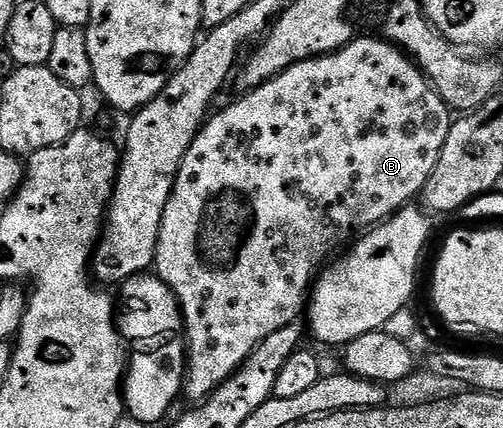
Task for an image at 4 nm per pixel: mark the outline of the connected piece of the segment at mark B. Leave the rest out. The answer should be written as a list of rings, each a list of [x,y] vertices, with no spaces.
[[[362,36],[341,50],[289,66],[272,80],[265,81],[260,88],[244,91],[240,100],[233,101],[219,113],[216,111],[208,119],[181,162],[169,206],[165,206],[165,218],[161,218],[161,234],[153,268],[159,279],[167,283],[169,290],[173,290],[183,312],[187,345],[183,392],[189,399],[195,400],[191,402],[202,402],[213,395],[234,372],[238,372],[240,366],[251,357],[255,347],[265,342],[269,334],[296,323],[300,319],[299,315],[302,312],[304,315],[308,307],[309,293],[324,265],[336,254],[342,253],[360,234],[408,207],[414,201],[411,199],[414,196],[416,199],[422,193],[441,158],[442,147],[445,146],[453,123],[452,109],[439,97],[435,87],[427,81],[426,74],[403,49],[396,48],[382,38],[374,40],[371,36]]]

